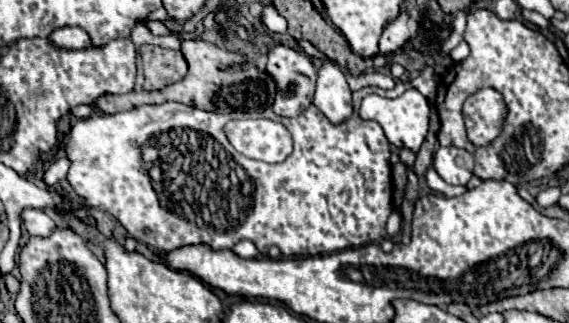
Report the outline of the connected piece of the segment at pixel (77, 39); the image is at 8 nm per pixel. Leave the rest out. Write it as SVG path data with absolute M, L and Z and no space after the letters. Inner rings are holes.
M60 27L50 35L54 45L64 49L86 49L90 47L90 35L82 27Z

